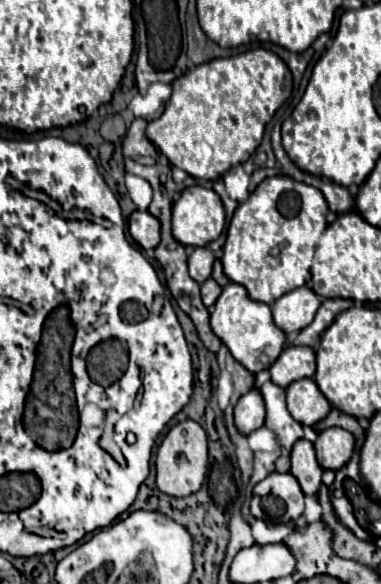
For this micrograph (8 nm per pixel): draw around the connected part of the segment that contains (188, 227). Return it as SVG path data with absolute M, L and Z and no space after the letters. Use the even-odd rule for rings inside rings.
M198 184L188 186L174 202L172 210L176 210L172 212L172 234L184 246L208 246L222 234L226 224L226 212L220 196L212 188L204 188Z

